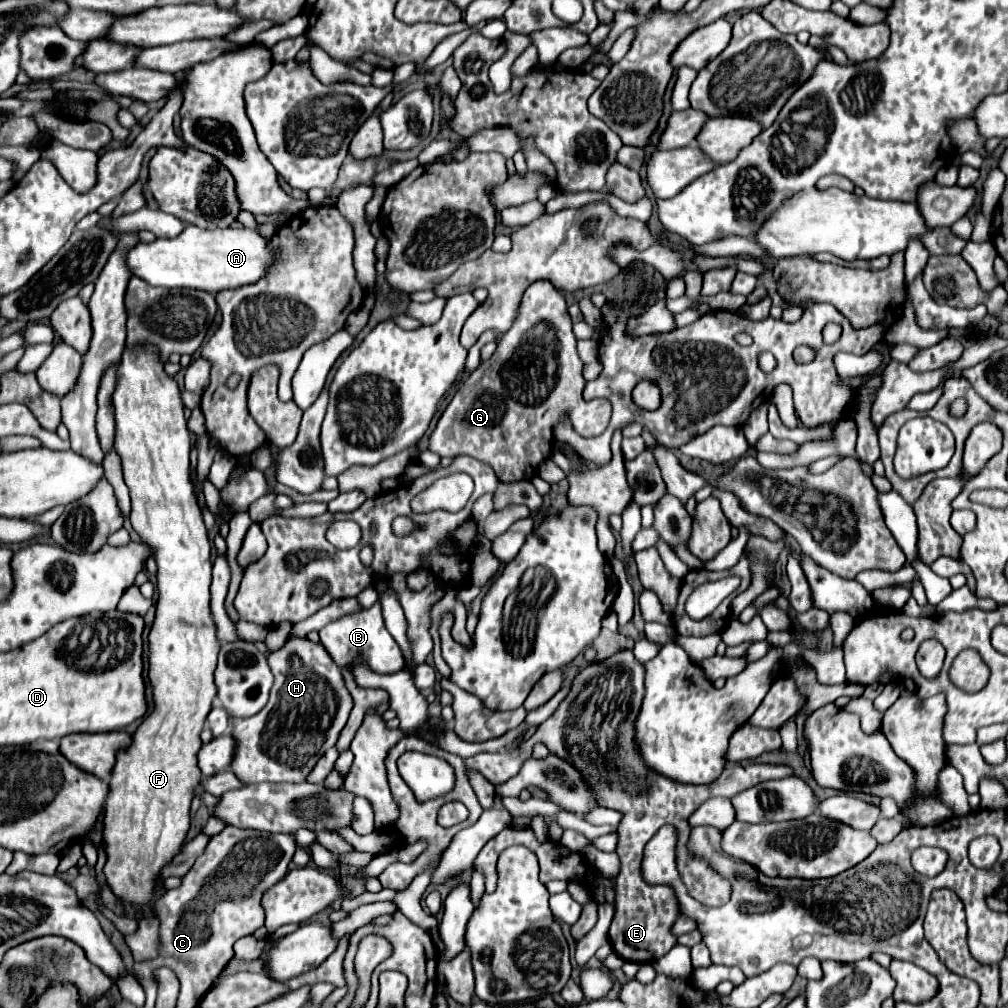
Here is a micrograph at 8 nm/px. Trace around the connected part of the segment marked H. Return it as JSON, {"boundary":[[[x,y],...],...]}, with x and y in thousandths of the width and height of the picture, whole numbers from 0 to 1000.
{"boundary":[[[287,633],[281,643],[267,649],[267,661],[273,671],[269,683],[269,692],[263,702],[249,712],[231,712],[231,732],[233,748],[229,754],[231,768],[241,778],[257,776],[303,776],[314,754],[332,740],[336,726],[344,718],[350,694],[342,683],[338,663],[330,657],[318,637],[309,637],[307,633]]]}

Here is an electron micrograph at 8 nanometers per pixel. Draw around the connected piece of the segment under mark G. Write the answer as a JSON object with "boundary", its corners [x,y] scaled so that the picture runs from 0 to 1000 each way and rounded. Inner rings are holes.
{"boundary":[[[533,278],[529,280],[521,290],[519,290],[519,296],[517,296],[517,302],[515,302],[515,310],[513,310],[513,315],[509,319],[509,323],[495,335],[493,339],[493,347],[491,351],[483,357],[483,359],[477,359],[475,365],[471,369],[467,369],[467,373],[459,379],[459,383],[455,385],[455,389],[449,393],[447,401],[443,403],[443,407],[439,409],[432,429],[428,431],[428,437],[426,437],[426,446],[436,450],[436,452],[455,452],[455,450],[463,450],[463,452],[469,452],[477,458],[483,458],[491,464],[491,470],[497,478],[509,478],[509,476],[515,476],[515,474],[527,474],[531,468],[533,468],[533,462],[537,458],[541,458],[545,452],[547,452],[547,438],[549,438],[549,423],[551,419],[555,417],[555,413],[559,409],[564,409],[564,415],[566,415],[566,421],[568,425],[576,431],[576,433],[594,433],[600,425],[602,425],[602,419],[606,415],[606,401],[602,396],[589,396],[587,398],[580,398],[576,395],[576,389],[578,389],[578,383],[580,383],[580,377],[578,377],[578,359],[572,351],[572,337],[568,333],[568,327],[566,327],[566,315],[564,315],[564,310],[563,310],[563,302],[561,302],[561,296],[559,292],[547,282],[547,278]]]}

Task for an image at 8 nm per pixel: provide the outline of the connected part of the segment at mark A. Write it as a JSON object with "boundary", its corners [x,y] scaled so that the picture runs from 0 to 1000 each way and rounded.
{"boundary":[[[191,222],[184,224],[184,228],[174,236],[154,236],[148,242],[136,240],[126,248],[126,264],[130,272],[146,282],[160,286],[193,286],[207,292],[257,278],[271,256],[273,250],[265,248],[265,236],[255,228],[201,228]]]}

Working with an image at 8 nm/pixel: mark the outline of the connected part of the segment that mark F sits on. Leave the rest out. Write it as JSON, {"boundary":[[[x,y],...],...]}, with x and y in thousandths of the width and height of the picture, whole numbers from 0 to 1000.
{"boundary":[[[152,341],[124,343],[116,361],[116,383],[110,399],[114,405],[114,448],[122,460],[122,474],[130,488],[130,522],[138,534],[150,544],[156,558],[156,607],[148,627],[148,677],[152,683],[152,704],[140,714],[138,722],[130,728],[130,738],[116,746],[116,754],[110,766],[108,790],[104,796],[104,837],[106,855],[104,871],[108,881],[122,893],[142,897],[152,891],[158,863],[168,855],[182,839],[188,823],[188,800],[191,784],[197,780],[197,762],[193,748],[199,742],[199,724],[211,694],[215,692],[215,681],[211,667],[215,661],[215,621],[209,611],[209,540],[205,524],[193,494],[193,484],[188,474],[188,448],[189,429],[182,413],[180,387],[172,373],[168,373],[158,355],[158,345]]]}

